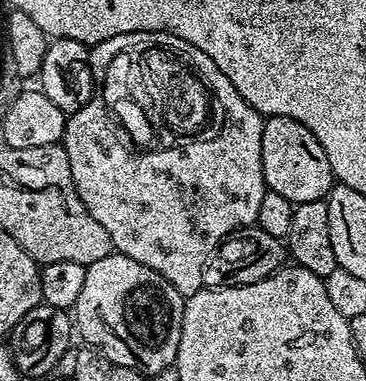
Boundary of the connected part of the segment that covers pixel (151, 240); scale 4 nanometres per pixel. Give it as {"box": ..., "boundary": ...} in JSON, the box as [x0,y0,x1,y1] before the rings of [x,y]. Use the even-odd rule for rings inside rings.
{"box":[61,34,269,298],"boundary":[[[113,34],[113,38],[105,38],[105,42],[90,45],[89,66],[92,77],[105,76],[107,63],[112,56],[134,53],[142,44],[155,44],[155,40],[159,40],[163,48],[179,48],[179,63],[192,70],[201,83],[219,88],[219,96],[223,96],[223,104],[227,104],[227,112],[231,112],[231,136],[223,136],[223,140],[215,140],[215,144],[191,144],[187,152],[171,152],[163,146],[163,156],[157,155],[154,150],[130,152],[119,141],[121,136],[113,123],[109,108],[103,104],[102,99],[92,98],[85,106],[81,106],[81,110],[68,115],[61,143],[69,158],[73,186],[77,186],[81,202],[85,202],[85,210],[89,210],[89,214],[93,214],[93,218],[101,222],[105,234],[109,234],[112,249],[122,256],[133,258],[133,262],[141,262],[141,266],[149,266],[149,270],[157,270],[161,278],[168,280],[186,298],[204,288],[202,272],[215,249],[232,233],[258,221],[261,198],[265,198],[269,190],[261,166],[261,134],[265,117],[253,110],[253,106],[249,106],[249,102],[245,102],[241,94],[237,94],[233,82],[225,78],[224,72],[217,67],[217,62],[213,62],[213,58],[205,54],[205,50],[193,46],[193,42],[185,42],[185,38],[177,38],[177,34]]]}

